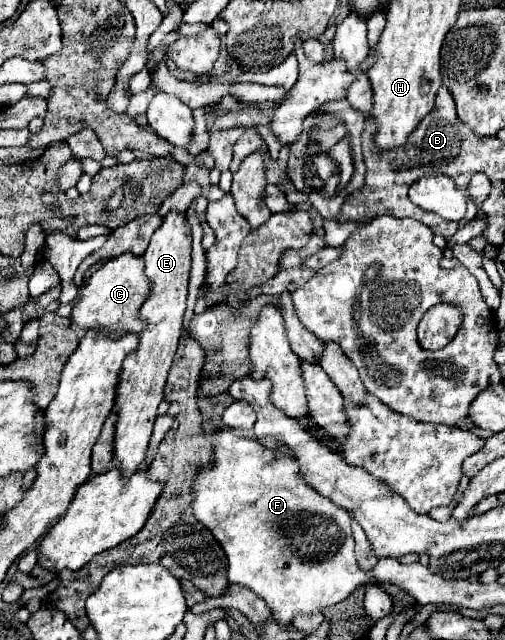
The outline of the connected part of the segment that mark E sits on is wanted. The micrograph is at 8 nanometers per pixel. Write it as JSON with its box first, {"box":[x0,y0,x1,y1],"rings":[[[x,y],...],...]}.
{"box":[114,211,192,481],"rings":[[[170,211],[164,217],[164,223],[154,231],[144,259],[144,273],[152,283],[152,291],[144,305],[140,307],[140,319],[146,323],[140,333],[140,345],[136,351],[126,355],[122,363],[122,371],[118,375],[116,387],[116,429],[114,429],[114,463],[124,481],[128,481],[140,461],[144,459],[144,451],[148,447],[152,427],[156,421],[156,409],[162,401],[162,389],[166,383],[168,369],[172,365],[180,335],[182,335],[182,315],[186,309],[186,293],[188,293],[188,275],[190,275],[190,243],[192,233],[184,213]]]}

